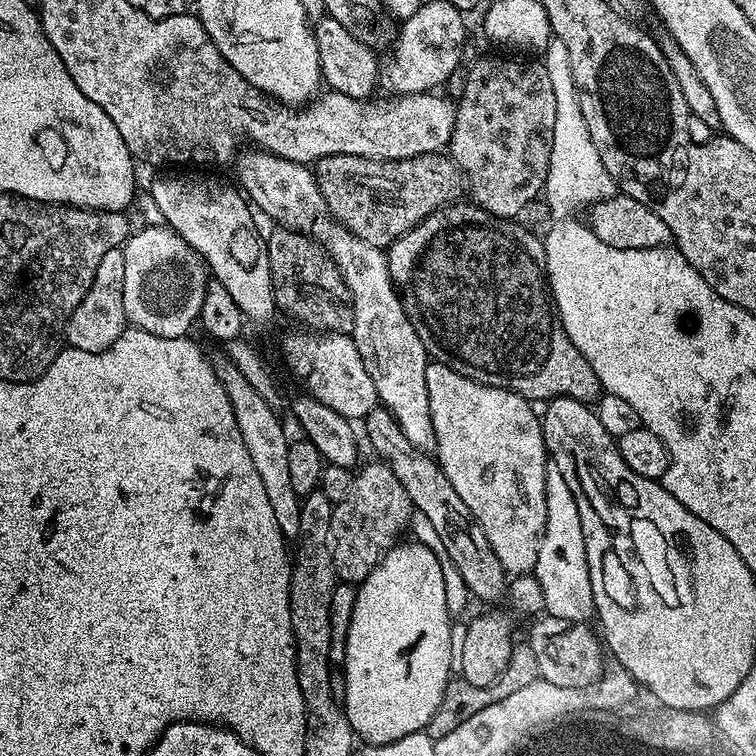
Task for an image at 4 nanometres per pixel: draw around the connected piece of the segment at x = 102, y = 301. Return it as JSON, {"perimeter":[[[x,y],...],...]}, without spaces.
{"perimeter":[[[123,247],[106,250],[86,298],[78,302],[78,306],[72,311],[72,316],[68,320],[66,340],[71,347],[101,352],[110,347],[124,333],[126,317],[122,302],[122,282],[126,282],[126,258]]]}

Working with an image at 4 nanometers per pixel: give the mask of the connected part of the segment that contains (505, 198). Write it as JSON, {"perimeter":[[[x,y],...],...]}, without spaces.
{"perimeter":[[[484,54],[470,66],[469,74],[465,77],[466,90],[456,104],[456,121],[452,140],[447,147],[452,161],[464,173],[471,203],[486,210],[491,216],[505,218],[519,217],[519,212],[535,196],[539,197],[543,193],[550,170],[550,146],[554,142],[556,125],[554,82],[550,82],[546,66],[543,62],[527,64],[527,59],[516,59],[520,60]]]}

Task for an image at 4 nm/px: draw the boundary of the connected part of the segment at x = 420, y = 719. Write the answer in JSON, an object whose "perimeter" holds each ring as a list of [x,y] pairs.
{"perimeter":[[[401,542],[394,545],[388,553],[370,570],[365,580],[360,581],[356,589],[356,601],[354,602],[353,617],[350,618],[349,632],[345,640],[345,658],[342,671],[345,678],[345,700],[342,703],[346,718],[350,722],[353,733],[364,739],[365,745],[389,744],[398,742],[398,738],[406,738],[406,734],[423,732],[427,729],[430,718],[434,718],[434,710],[438,710],[438,702],[442,702],[442,694],[446,690],[450,677],[454,672],[454,640],[452,644],[452,620],[453,617],[446,606],[446,584],[443,580],[443,570],[435,552],[417,542]]]}

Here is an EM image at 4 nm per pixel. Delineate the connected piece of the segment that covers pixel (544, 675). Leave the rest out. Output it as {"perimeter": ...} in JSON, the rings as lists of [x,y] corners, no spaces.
{"perimeter":[[[547,614],[531,622],[532,629],[526,636],[526,642],[538,658],[541,680],[554,682],[554,686],[585,688],[601,675],[606,664],[606,652],[602,647],[601,637],[595,631],[592,633],[587,623],[559,620]]]}

